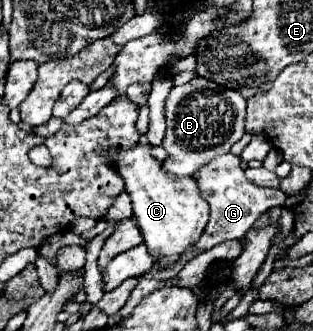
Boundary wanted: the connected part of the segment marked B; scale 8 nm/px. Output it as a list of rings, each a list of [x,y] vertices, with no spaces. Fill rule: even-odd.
[[[195,76],[185,86],[173,86],[165,102],[167,130],[161,146],[169,156],[163,160],[163,172],[173,176],[191,176],[215,156],[227,154],[245,132],[245,108],[247,102],[239,92],[201,76]]]

